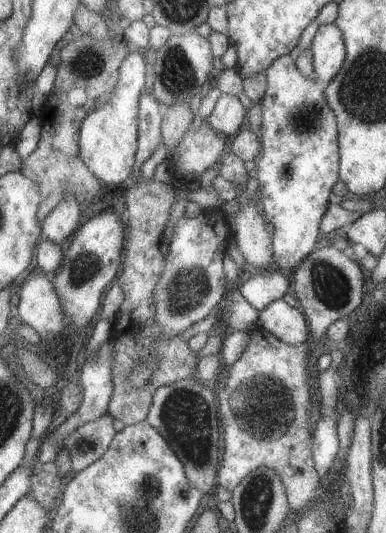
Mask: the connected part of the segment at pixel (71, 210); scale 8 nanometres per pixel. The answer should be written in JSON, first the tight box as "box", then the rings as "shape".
{"box":[43,196,83,244],"shape":[[[67,196],[43,222],[43,235],[47,240],[58,244],[63,243],[71,235],[75,235],[81,221],[83,221],[83,215],[81,215],[77,197]]]}

